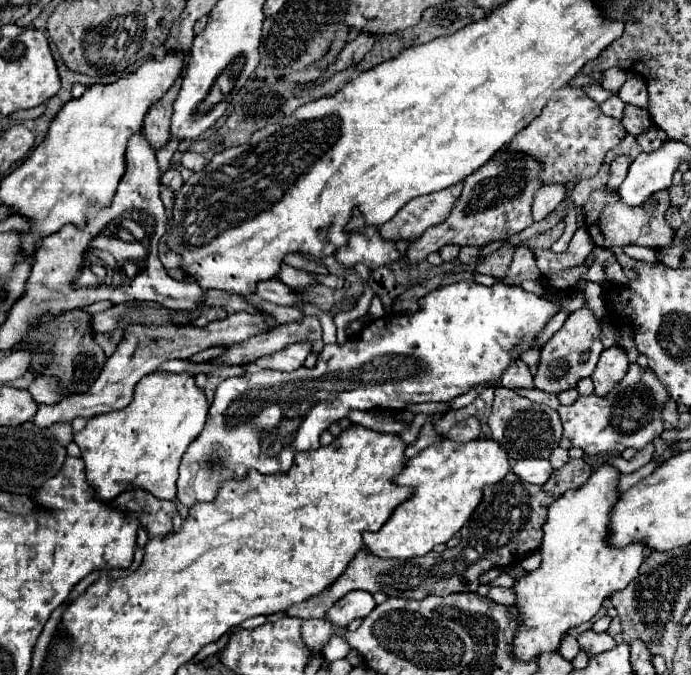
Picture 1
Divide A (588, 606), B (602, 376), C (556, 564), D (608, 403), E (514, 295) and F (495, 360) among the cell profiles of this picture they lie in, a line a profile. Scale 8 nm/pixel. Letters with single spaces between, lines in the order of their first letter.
A C
B
D
E F

